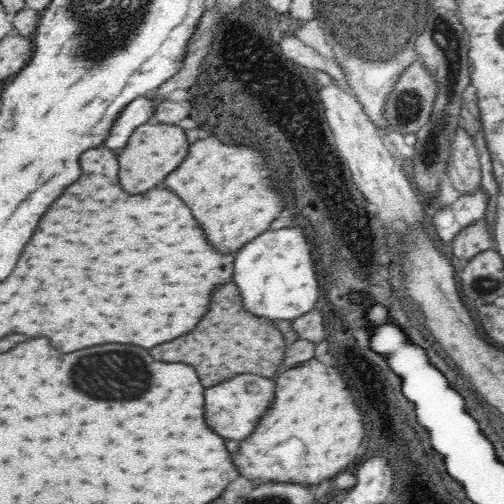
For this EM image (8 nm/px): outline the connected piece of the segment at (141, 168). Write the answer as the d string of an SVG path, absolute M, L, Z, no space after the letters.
M155 121L138 126L131 134L126 148L120 158L120 182L128 194L142 194L156 184L164 182L164 178L184 162L188 156L188 140L186 132L178 125L168 125Z

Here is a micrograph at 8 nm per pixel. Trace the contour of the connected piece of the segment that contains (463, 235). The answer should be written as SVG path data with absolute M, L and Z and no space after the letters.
M485 219L461 230L451 242L452 252L458 259L471 260L480 253L492 248L492 238L486 229Z

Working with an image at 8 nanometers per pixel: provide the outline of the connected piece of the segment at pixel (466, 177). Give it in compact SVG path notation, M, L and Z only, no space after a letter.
M460 127L451 142L447 176L460 194L471 195L480 188L482 173L474 139Z

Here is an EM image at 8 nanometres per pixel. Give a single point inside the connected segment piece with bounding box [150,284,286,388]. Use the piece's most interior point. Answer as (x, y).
(227, 325)

